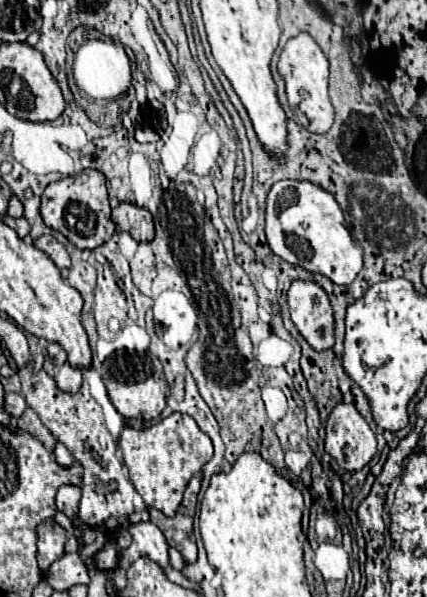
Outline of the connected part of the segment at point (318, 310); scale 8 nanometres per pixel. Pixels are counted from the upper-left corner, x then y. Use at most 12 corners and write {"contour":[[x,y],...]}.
{"contour":[[315,281],[287,291],[291,319],[307,343],[331,349],[333,309]]}

